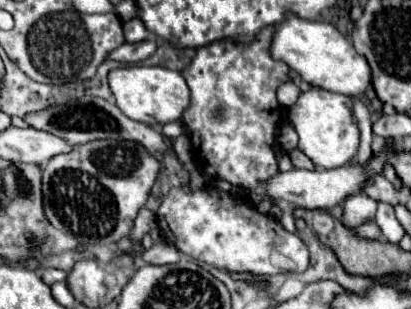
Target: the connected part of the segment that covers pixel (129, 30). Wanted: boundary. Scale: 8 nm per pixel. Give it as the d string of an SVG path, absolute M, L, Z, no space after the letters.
M135 17L131 21L125 21L123 31L125 31L125 39L129 43L139 43L139 41L149 39L149 31L147 31L147 27L143 25L143 21L139 17Z

